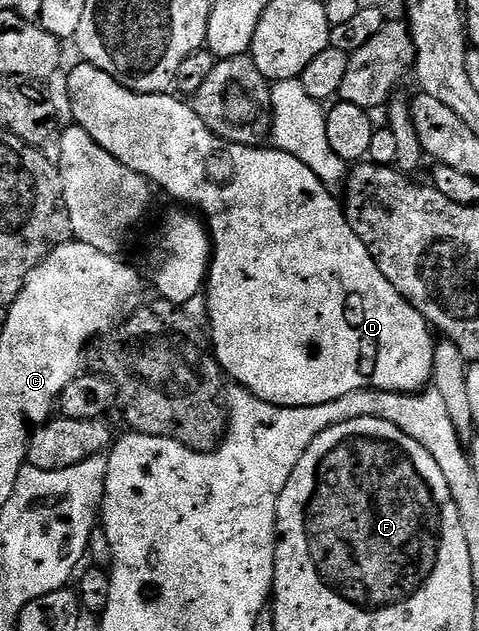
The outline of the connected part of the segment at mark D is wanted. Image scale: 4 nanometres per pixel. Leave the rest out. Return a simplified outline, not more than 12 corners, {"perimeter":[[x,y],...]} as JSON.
{"perimeter":[[68,75],[204,210],[210,342],[279,407],[419,393],[437,340],[298,157]]}

